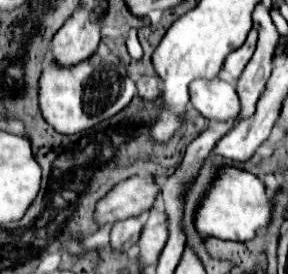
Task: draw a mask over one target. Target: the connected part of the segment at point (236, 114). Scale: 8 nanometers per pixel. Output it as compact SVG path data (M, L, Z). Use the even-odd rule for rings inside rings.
M216 77L216 81L192 83L192 107L210 121L240 121L240 99L236 87Z

